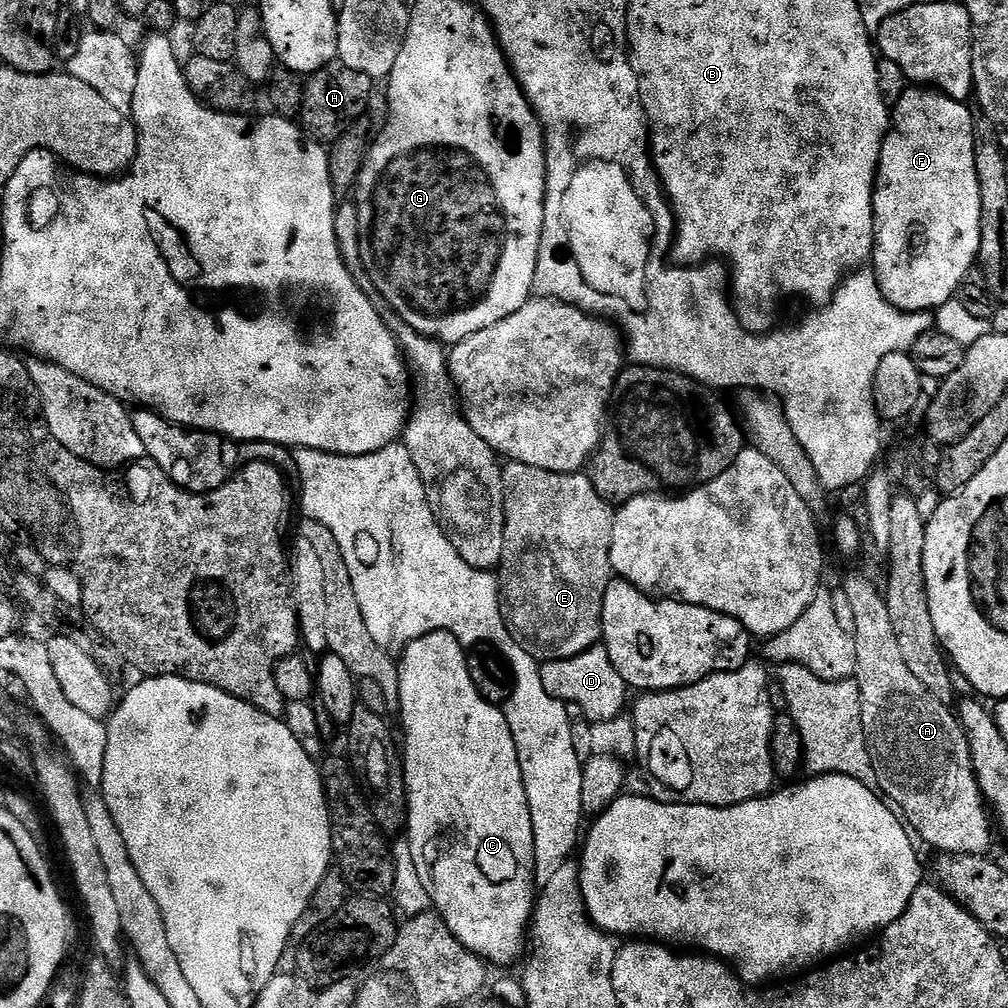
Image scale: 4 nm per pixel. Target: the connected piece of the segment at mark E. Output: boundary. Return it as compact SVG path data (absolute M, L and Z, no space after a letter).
M509 463L504 470L504 489L506 490L506 552L512 556L512 565L508 568L508 577L502 580L502 596L506 601L506 619L517 640L523 644L524 649L536 657L537 661L547 662L550 660L569 660L575 656L581 656L583 652L589 652L601 643L604 634L604 599L606 590L612 584L614 573L610 554L616 517L614 508L609 501L600 495L600 491L592 485L591 479L580 472L551 472L550 470L538 470L534 466L525 464Z

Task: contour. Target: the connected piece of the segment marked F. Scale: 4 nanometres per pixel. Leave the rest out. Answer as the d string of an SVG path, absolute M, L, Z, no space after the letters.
M912 90L895 105L890 116L890 131L887 138L886 163L878 176L876 190L876 250L874 253L874 271L876 280L886 299L903 312L932 312L950 302L963 289L969 279L971 268L977 267L982 246L984 211L982 210L982 190L978 178L976 154L978 139L976 128L972 125L972 112L969 105L962 100L945 96L939 90Z

